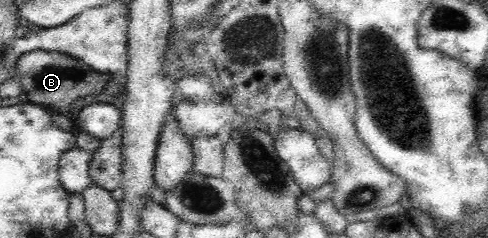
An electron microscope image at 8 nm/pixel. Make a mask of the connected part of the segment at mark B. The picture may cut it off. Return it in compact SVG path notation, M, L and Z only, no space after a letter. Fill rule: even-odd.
M35 50L24 53L17 59L20 85L23 86L27 99L37 105L49 105L50 109L72 109L77 99L96 96L107 89L107 84L114 78L114 74L101 74L85 65L83 60L63 53Z

